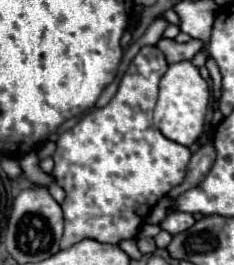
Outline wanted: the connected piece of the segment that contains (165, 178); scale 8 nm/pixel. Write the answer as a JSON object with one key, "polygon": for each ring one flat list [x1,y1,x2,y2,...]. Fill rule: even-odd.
{"polygon":[[142,47,138,55,132,59,126,75,122,77,114,99,106,107,86,115,78,125,74,125,58,137,58,147,52,157,52,175,56,177,58,185,66,191,66,199,62,203,66,221,64,237,60,241,62,249,68,249,84,239,94,239,100,243,120,243,122,239,134,239,152,207,164,195,168,195,172,187,184,181,186,167,190,161,190,149,166,139,152,123,152,109,158,99,158,83,166,69,166,57,158,47]]}

